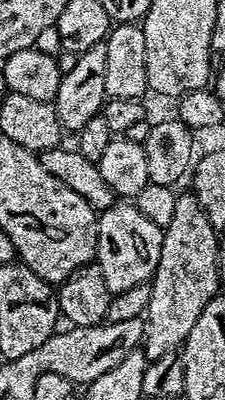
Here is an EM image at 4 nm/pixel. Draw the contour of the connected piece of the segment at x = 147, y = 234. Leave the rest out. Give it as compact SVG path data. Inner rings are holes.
M127 200L116 201L114 206L99 214L94 261L101 268L101 276L105 276L105 284L109 284L112 295L150 283L157 260L161 260L163 232L164 227L153 224L145 212Z

